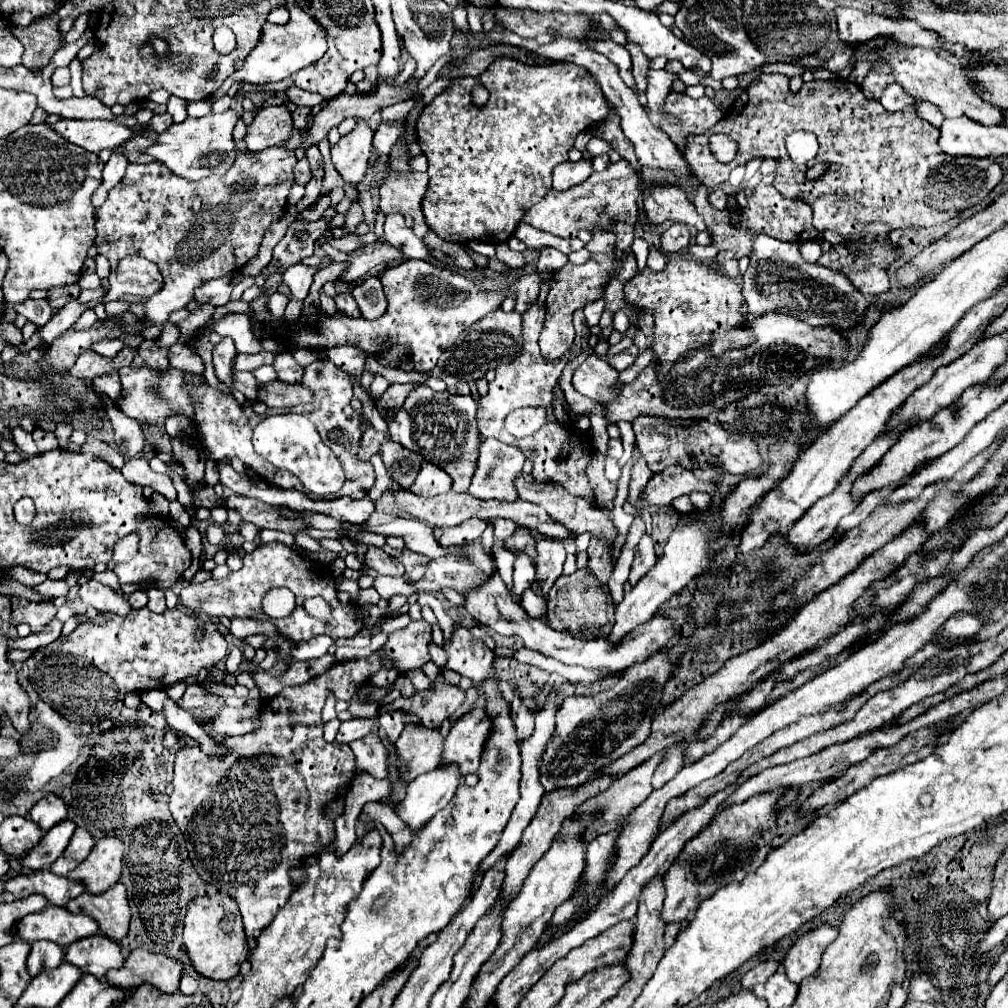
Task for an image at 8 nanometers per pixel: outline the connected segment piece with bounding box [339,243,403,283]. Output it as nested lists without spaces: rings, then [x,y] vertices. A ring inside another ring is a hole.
[[[369,243],[369,245],[363,245],[361,249],[349,253],[349,267],[341,273],[339,281],[353,283],[353,281],[365,277],[371,269],[383,267],[389,261],[401,259],[401,257],[403,257],[401,251],[393,249],[393,245],[389,245],[389,243]]]

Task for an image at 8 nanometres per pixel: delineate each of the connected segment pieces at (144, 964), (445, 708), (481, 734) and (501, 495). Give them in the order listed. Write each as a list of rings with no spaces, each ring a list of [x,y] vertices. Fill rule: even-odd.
[[[133,949],[121,969],[111,969],[105,977],[107,983],[119,989],[135,989],[149,983],[163,993],[177,993],[183,963],[147,949]]]
[[[443,675],[433,683],[435,689],[431,691],[417,691],[413,697],[403,699],[399,697],[397,703],[401,703],[401,709],[405,713],[421,717],[423,725],[429,729],[439,729],[445,719],[451,717],[451,713],[463,703],[465,693],[457,685],[443,683]]]
[[[475,709],[457,719],[445,737],[441,751],[441,765],[457,765],[461,777],[479,769],[481,749],[489,735],[491,721],[483,709]]]
[[[485,439],[479,447],[477,471],[469,493],[479,499],[517,501],[513,477],[523,469],[525,453],[517,445],[505,445],[497,439]]]

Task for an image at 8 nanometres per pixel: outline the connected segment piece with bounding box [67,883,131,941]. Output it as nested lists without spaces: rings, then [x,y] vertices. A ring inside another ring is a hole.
[[[123,883],[113,885],[107,893],[101,893],[101,897],[89,897],[89,893],[83,893],[69,901],[67,911],[89,915],[97,921],[101,933],[113,941],[121,941],[127,935],[131,911]]]

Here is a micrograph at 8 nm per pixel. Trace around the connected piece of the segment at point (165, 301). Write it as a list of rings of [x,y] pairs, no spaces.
[[[287,143],[273,145],[269,149],[257,153],[243,153],[237,149],[237,159],[233,169],[229,169],[221,177],[207,177],[201,181],[185,181],[183,177],[173,177],[169,169],[165,171],[163,165],[147,163],[147,165],[127,165],[125,177],[109,191],[109,199],[95,211],[97,215],[97,251],[105,255],[111,265],[117,265],[121,257],[127,255],[141,255],[159,265],[161,275],[165,277],[165,289],[145,301],[147,317],[141,321],[141,329],[149,323],[161,325],[167,321],[169,313],[183,309],[187,303],[193,301],[193,293],[197,285],[229,275],[235,269],[239,271],[251,257],[257,255],[265,229],[271,221],[283,217],[289,189],[293,185],[293,167],[297,157]]]

